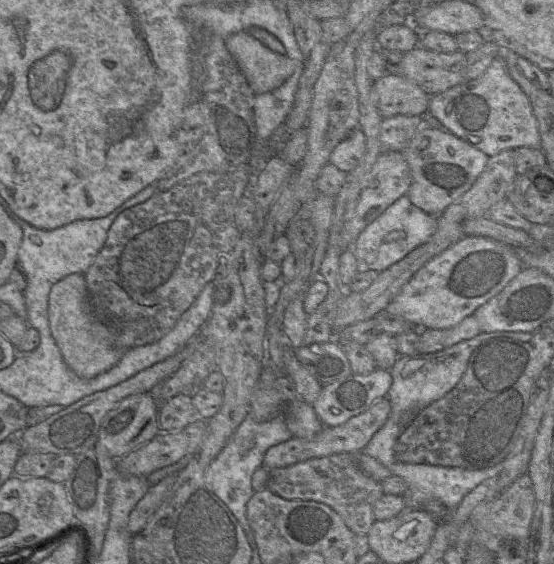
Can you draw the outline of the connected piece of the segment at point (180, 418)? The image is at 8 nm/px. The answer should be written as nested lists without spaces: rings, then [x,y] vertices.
[[[178,394],[160,404],[159,429],[161,432],[178,431],[200,419],[190,394]]]

